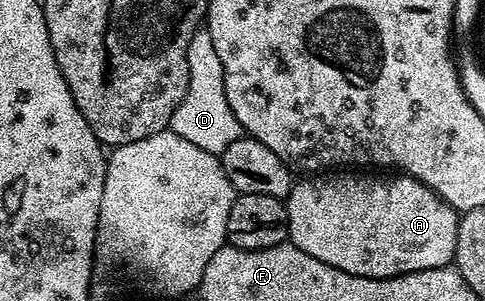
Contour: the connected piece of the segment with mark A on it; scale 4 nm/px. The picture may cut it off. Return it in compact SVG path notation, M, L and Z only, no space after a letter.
M338 169L333 173L314 173L309 177L293 184L290 194L286 196L284 202L288 213L288 225L290 226L289 242L295 243L308 257L316 257L316 261L324 261L324 265L332 265L336 269L344 269L344 273L352 273L356 277L368 277L369 279L391 279L397 275L407 275L416 273L424 269L440 269L449 267L454 262L456 253L456 229L458 228L459 212L454 210L452 205L448 205L438 194L428 185L424 185L419 179L413 179L411 175L405 173L394 173L391 179L377 179L374 175L357 175L354 169Z

